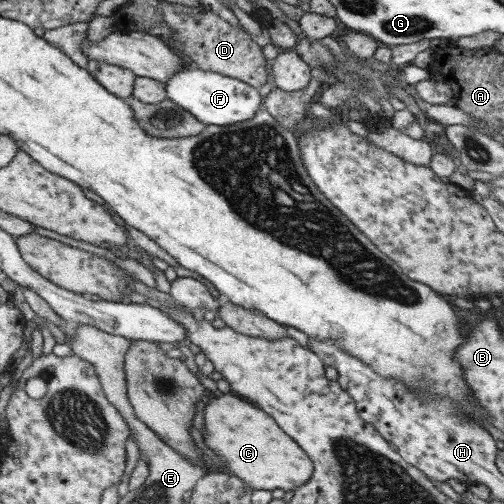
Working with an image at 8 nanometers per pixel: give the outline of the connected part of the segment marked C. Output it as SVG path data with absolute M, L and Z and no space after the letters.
M216 393L207 399L203 426L205 433L201 436L204 444L214 452L219 462L226 462L230 475L241 479L252 490L294 491L312 476L312 461L299 445L266 412L235 394Z

